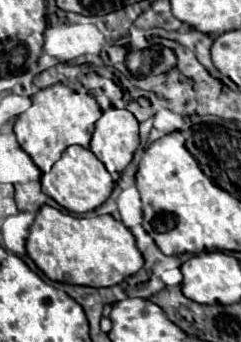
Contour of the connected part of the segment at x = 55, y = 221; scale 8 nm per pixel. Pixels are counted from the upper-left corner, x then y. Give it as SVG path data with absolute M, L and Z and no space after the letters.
M42 206L42 210L38 210L26 240L26 252L50 280L94 288L120 284L144 264L134 236L120 220L114 220L110 214L82 218L52 206Z

